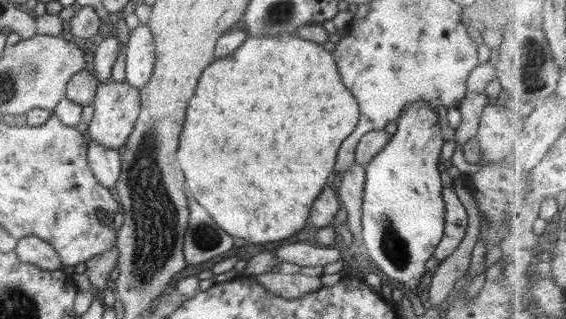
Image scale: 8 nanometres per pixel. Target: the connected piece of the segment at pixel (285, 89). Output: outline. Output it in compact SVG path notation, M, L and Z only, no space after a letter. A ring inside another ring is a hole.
M292 34L282 36L248 37L235 54L225 56L221 60L215 60L205 72L201 74L197 88L193 97L189 100L187 116L185 116L185 126L179 138L179 150L177 150L177 160L185 172L191 196L213 216L213 220L219 224L221 230L225 230L231 236L243 238L248 245L265 244L265 242L277 242L285 240L289 236L296 236L303 229L309 219L309 208L313 200L319 196L319 192L325 188L329 176L333 174L337 150L341 142L355 130L360 112L359 104L351 95L351 92L341 83L339 72L332 54L327 52L323 45L313 44L312 41L302 40Z

